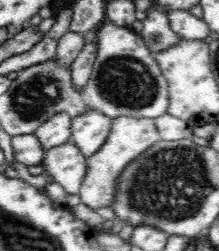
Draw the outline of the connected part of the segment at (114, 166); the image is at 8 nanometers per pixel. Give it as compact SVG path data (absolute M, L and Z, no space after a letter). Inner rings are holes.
M131 116L113 118L106 142L100 147L100 150L87 157L87 173L79 192L81 202L92 209L110 206L110 202L114 200L114 194L116 194L116 180L118 180L120 172L124 170L124 166L160 140L161 137L154 119Z

